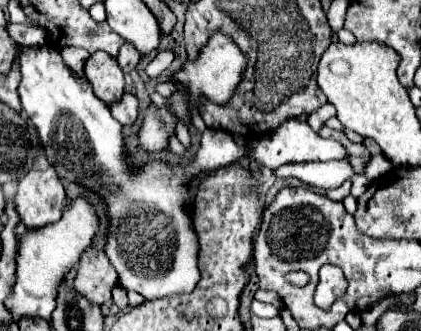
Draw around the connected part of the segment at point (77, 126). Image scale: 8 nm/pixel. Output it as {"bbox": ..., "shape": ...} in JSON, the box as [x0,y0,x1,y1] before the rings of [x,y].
{"bbox":[18,46,346,300],"shape":[[[48,46],[18,48],[18,52],[20,52],[20,70],[22,70],[22,82],[20,82],[18,92],[20,92],[22,108],[40,132],[42,148],[46,152],[50,166],[54,166],[60,178],[66,178],[78,186],[84,186],[86,190],[98,194],[104,200],[106,214],[110,220],[104,254],[108,256],[110,264],[116,268],[118,282],[126,290],[134,290],[142,294],[144,300],[158,300],[166,296],[188,294],[196,288],[200,280],[200,270],[198,270],[198,250],[200,248],[198,248],[198,234],[194,230],[194,218],[190,210],[190,184],[196,176],[230,166],[242,158],[252,158],[256,164],[272,168],[272,170],[276,170],[282,164],[308,162],[308,160],[334,160],[334,158],[346,160],[346,150],[336,140],[322,138],[318,132],[310,128],[306,120],[290,118],[290,120],[284,120],[274,132],[268,132],[264,134],[264,138],[260,136],[246,146],[238,146],[232,134],[226,130],[206,128],[202,134],[200,148],[188,164],[172,166],[162,160],[152,160],[136,168],[128,162],[122,126],[112,118],[110,108],[94,96],[94,92],[90,90],[90,82],[86,78],[80,78],[76,72],[72,72],[64,64],[60,52]]]}

